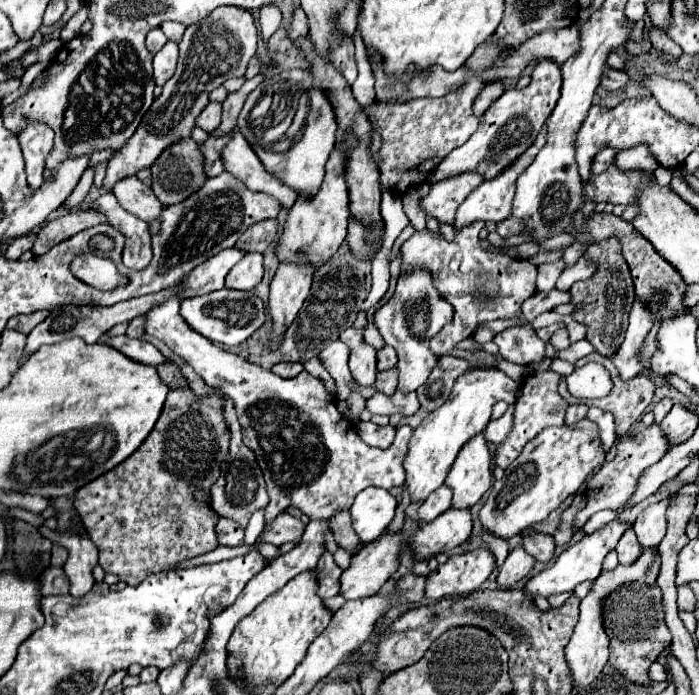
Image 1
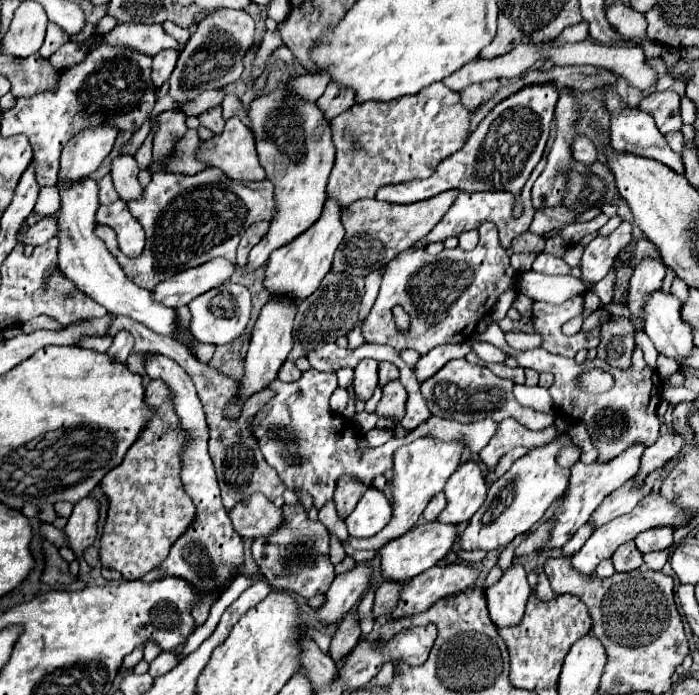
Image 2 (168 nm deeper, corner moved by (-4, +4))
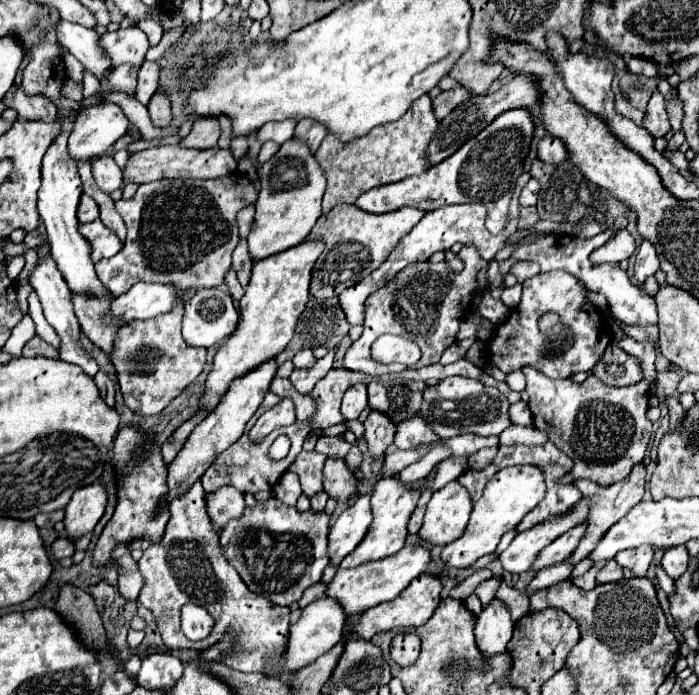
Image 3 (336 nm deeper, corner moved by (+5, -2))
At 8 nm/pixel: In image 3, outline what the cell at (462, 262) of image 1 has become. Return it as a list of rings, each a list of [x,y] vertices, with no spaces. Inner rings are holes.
[[[463,245],[463,249],[457,253],[457,257],[463,261],[461,271],[451,271],[447,261],[441,263],[411,263],[405,269],[397,273],[385,287],[381,287],[377,293],[371,293],[365,301],[365,329],[357,341],[351,343],[351,347],[345,353],[343,365],[353,371],[363,371],[367,375],[383,375],[391,373],[390,364],[376,362],[371,358],[371,345],[373,341],[383,335],[399,335],[405,339],[411,339],[421,349],[421,359],[411,365],[411,369],[419,369],[425,365],[433,365],[439,361],[443,351],[457,341],[459,325],[465,321],[465,317],[473,311],[473,297],[477,291],[485,291],[489,287],[487,281],[487,269],[489,263],[479,257],[475,245]]]

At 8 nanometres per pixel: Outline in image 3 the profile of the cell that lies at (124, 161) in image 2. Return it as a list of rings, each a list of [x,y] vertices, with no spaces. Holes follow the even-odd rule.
[[[103,155],[93,161],[93,177],[105,193],[113,193],[123,185],[123,171],[111,155]]]

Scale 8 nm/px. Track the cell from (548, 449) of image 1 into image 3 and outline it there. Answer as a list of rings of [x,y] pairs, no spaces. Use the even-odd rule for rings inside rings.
[[[519,465],[519,467],[505,467],[501,469],[485,487],[483,497],[473,505],[471,511],[471,519],[465,527],[465,533],[455,539],[453,543],[443,547],[441,559],[445,565],[449,567],[469,567],[473,565],[479,557],[489,555],[497,549],[501,537],[507,531],[513,531],[521,519],[539,505],[539,501],[545,497],[547,487],[545,487],[545,479],[543,479],[543,471],[535,465]]]

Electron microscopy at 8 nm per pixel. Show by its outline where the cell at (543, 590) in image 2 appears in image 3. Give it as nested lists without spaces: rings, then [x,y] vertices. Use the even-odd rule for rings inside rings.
[[[501,583],[495,597],[499,597],[503,603],[507,603],[507,607],[511,609],[511,619],[513,621],[517,621],[525,613],[529,613],[529,593],[521,591],[521,589],[515,589],[515,587],[509,587],[509,585]]]

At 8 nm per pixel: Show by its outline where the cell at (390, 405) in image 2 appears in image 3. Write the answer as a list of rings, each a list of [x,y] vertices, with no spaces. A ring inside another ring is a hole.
[[[371,411],[369,417],[365,419],[365,441],[369,445],[369,451],[373,455],[383,455],[385,449],[393,443],[393,435],[395,435],[395,421],[379,411]]]

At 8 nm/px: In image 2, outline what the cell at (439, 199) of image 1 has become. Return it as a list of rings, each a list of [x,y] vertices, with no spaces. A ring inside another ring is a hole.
[[[444,191],[424,203],[410,203],[410,205],[394,205],[384,203],[378,199],[358,199],[348,207],[342,207],[340,221],[344,225],[344,239],[336,249],[332,271],[350,273],[356,277],[366,277],[368,273],[388,265],[398,253],[412,247],[418,239],[428,235],[428,231],[444,217],[452,201],[458,197],[460,191]]]

